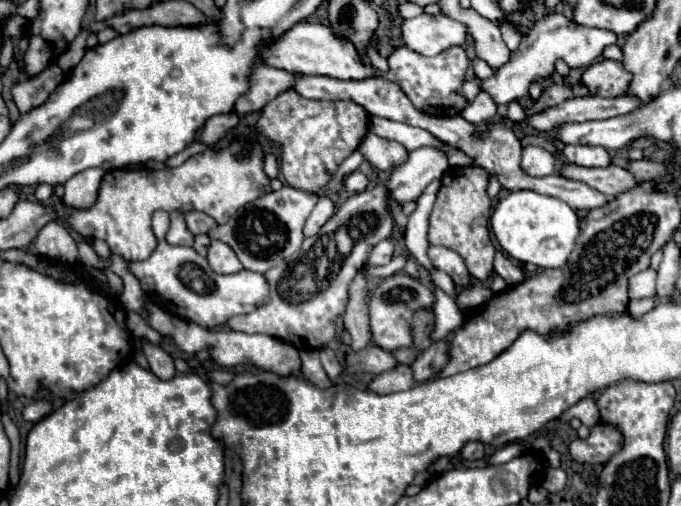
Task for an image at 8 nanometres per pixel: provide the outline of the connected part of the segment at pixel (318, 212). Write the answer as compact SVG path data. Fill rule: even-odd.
M322 196L322 198L318 200L318 204L314 206L310 218L306 220L304 236L314 236L314 234L328 222L328 218L334 214L334 210L336 210L334 202L332 202L328 196Z

